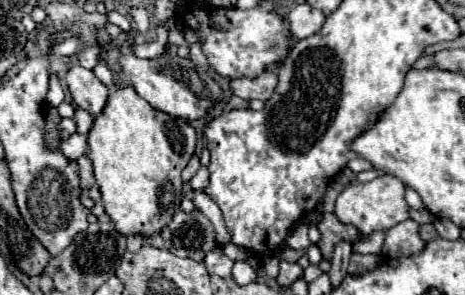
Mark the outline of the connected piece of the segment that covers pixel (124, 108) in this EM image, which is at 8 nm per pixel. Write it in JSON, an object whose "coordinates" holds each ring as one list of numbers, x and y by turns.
{"coordinates":[[118,87,100,117,94,119,94,125,88,133,88,157,94,165,94,177,102,193,102,203,106,213,110,215,114,227,122,235,140,235,150,237,158,235,168,223,170,217,180,209,182,201,182,169,188,165,196,147,196,131,188,121,176,119,164,111,154,109,146,103,138,93,128,87]]}

